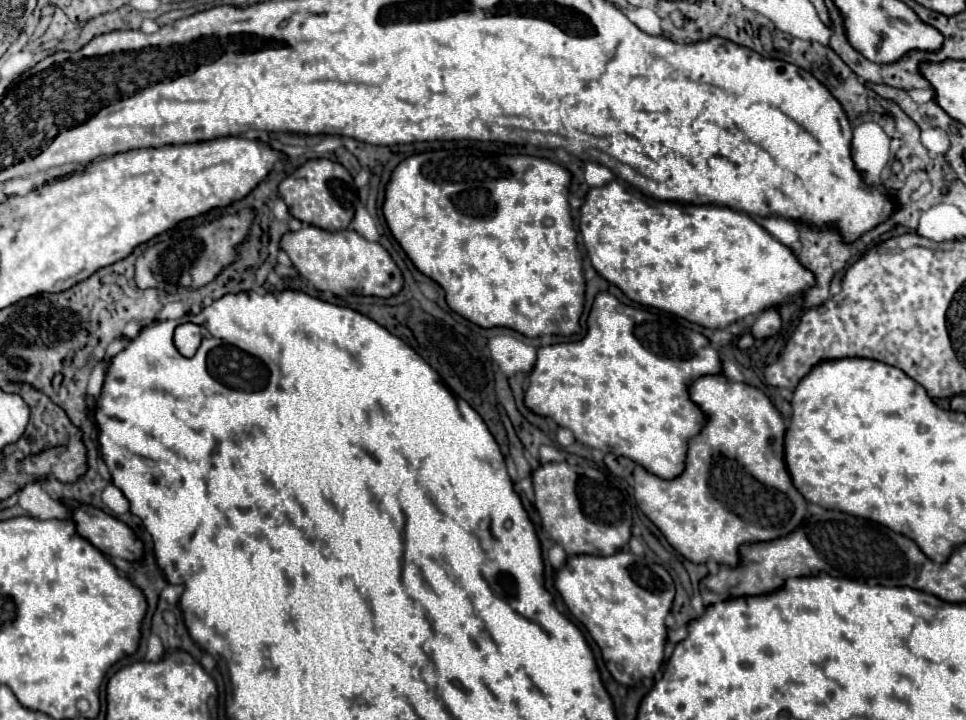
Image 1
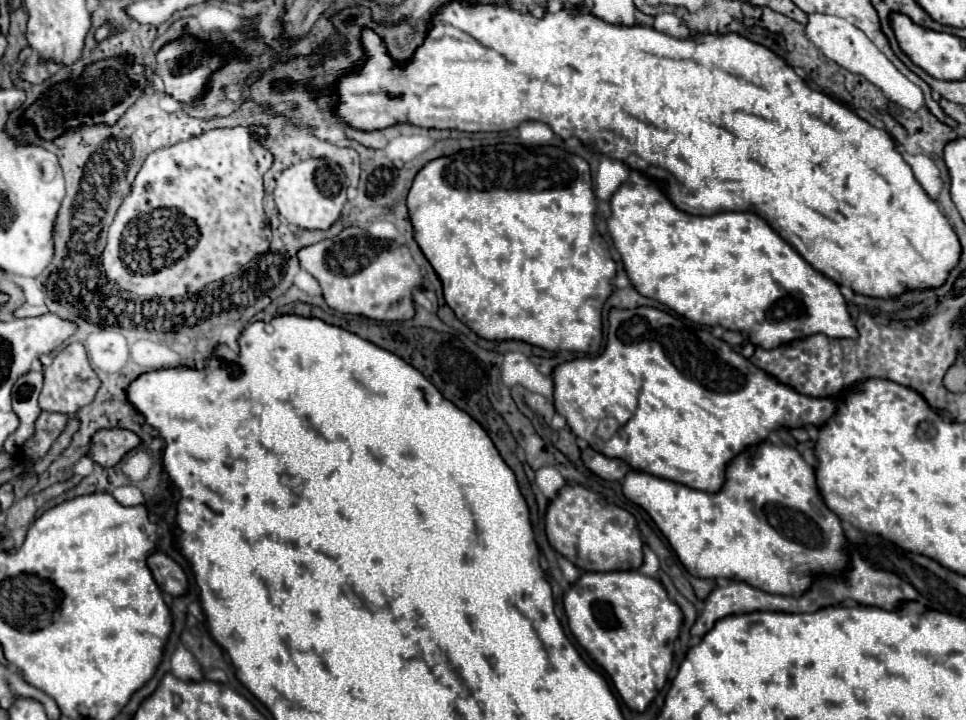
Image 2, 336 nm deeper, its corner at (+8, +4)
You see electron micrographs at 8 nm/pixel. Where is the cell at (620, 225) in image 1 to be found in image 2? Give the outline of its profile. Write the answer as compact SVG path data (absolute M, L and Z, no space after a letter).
M631 170L629 178L611 196L609 206L611 216L607 218L607 230L613 246L621 254L623 268L633 288L675 310L679 316L705 326L719 324L727 330L747 332L749 340L761 348L777 348L819 332L829 338L857 338L855 324L837 284L809 266L761 216L753 212L691 216L677 210L653 180L635 170Z

